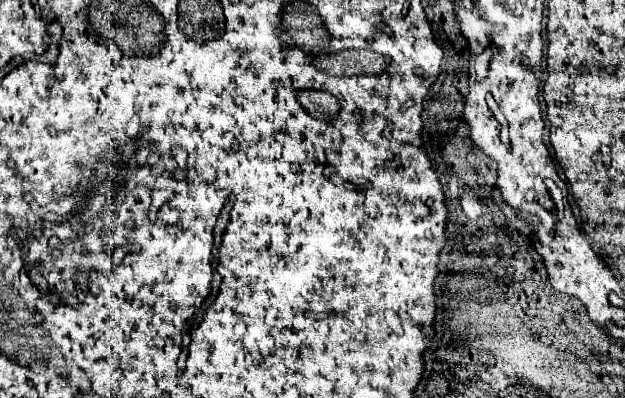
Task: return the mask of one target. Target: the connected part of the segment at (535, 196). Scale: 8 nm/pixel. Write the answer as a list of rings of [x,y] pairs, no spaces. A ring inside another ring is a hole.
[[[495,54],[495,56],[489,60],[489,76],[487,76],[485,80],[481,80],[481,82],[479,82],[475,70],[469,68],[469,94],[467,94],[465,108],[463,108],[463,118],[465,118],[467,126],[469,126],[469,138],[475,142],[477,148],[481,148],[481,152],[485,152],[489,158],[493,158],[493,160],[497,162],[497,188],[501,190],[503,200],[505,200],[513,210],[519,210],[519,206],[521,206],[523,202],[537,202],[537,204],[541,204],[547,212],[557,214],[557,206],[555,206],[555,202],[553,202],[553,198],[551,198],[551,194],[549,194],[549,190],[546,189],[543,180],[549,177],[554,178],[555,183],[559,185],[562,192],[566,192],[564,196],[567,196],[568,187],[566,187],[565,182],[559,178],[557,168],[555,168],[551,156],[547,154],[547,146],[545,146],[545,142],[543,142],[545,122],[543,122],[541,110],[539,110],[539,106],[537,106],[537,94],[535,94],[535,96],[533,96],[533,94],[531,94],[531,96],[529,96],[529,94],[525,96],[525,92],[523,92],[523,94],[519,92],[519,64],[517,64],[517,66],[511,66],[511,64],[515,64],[515,62],[499,62],[499,58],[497,58],[497,54]],[[485,92],[493,94],[495,102],[499,104],[501,112],[505,114],[505,118],[507,118],[507,122],[509,122],[509,146],[501,144],[499,138],[485,138]]]

